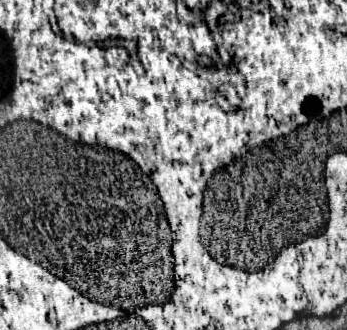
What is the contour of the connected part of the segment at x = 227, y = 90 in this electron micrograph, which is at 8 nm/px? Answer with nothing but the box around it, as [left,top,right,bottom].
[218,83,241,109]

